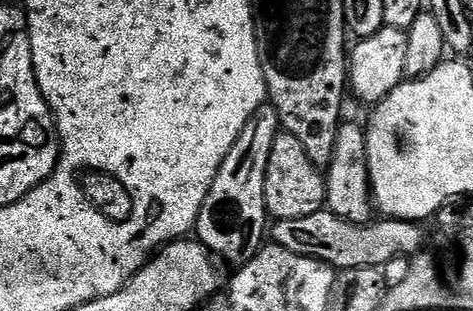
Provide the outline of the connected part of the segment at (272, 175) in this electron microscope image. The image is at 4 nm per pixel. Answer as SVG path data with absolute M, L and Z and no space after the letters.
M281 133L276 136L274 149L270 149L270 161L266 165L266 209L273 220L310 217L310 213L325 210L327 189L325 172L310 161L302 141L298 137Z

